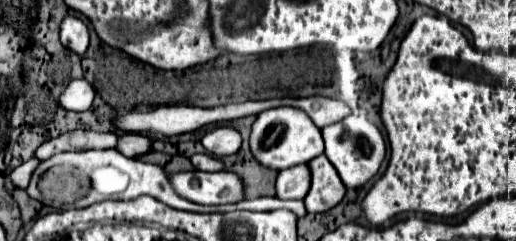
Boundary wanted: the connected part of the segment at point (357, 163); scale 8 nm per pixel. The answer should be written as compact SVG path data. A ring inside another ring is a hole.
M348 115L346 119L324 127L322 135L324 135L324 143L326 143L324 153L330 159L330 163L336 167L336 171L346 187L350 187L350 189L362 187L366 181L370 181L378 173L378 169L384 161L384 155L386 155L386 143L384 143L380 129L374 123L370 123L368 119L356 117L356 115Z

